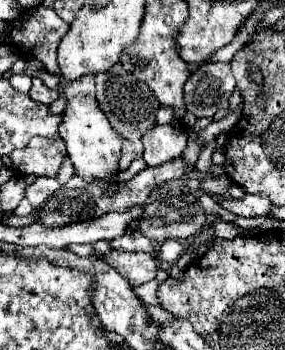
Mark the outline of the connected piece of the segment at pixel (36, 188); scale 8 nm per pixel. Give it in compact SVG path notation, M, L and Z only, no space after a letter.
M36 177L34 183L28 187L28 201L34 209L42 207L46 203L46 199L60 187L60 183L56 179L50 179L50 177Z

